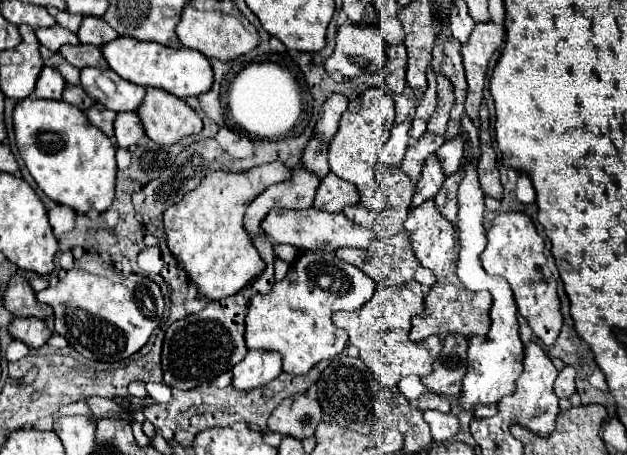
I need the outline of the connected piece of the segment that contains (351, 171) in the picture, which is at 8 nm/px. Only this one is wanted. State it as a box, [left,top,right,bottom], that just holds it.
[328,88,394,210]

